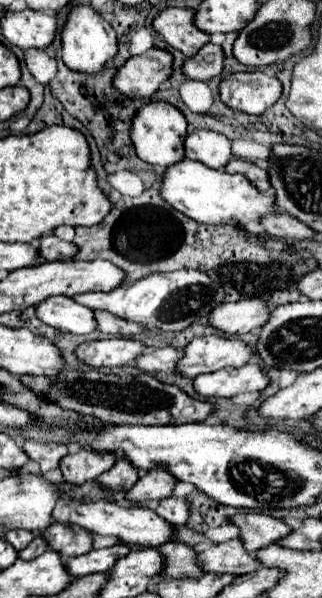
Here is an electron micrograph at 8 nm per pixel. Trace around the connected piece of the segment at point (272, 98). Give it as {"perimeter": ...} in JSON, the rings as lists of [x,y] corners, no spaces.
{"perimeter":[[[262,71],[232,73],[220,83],[220,99],[250,115],[262,115],[282,95],[282,83]]]}

